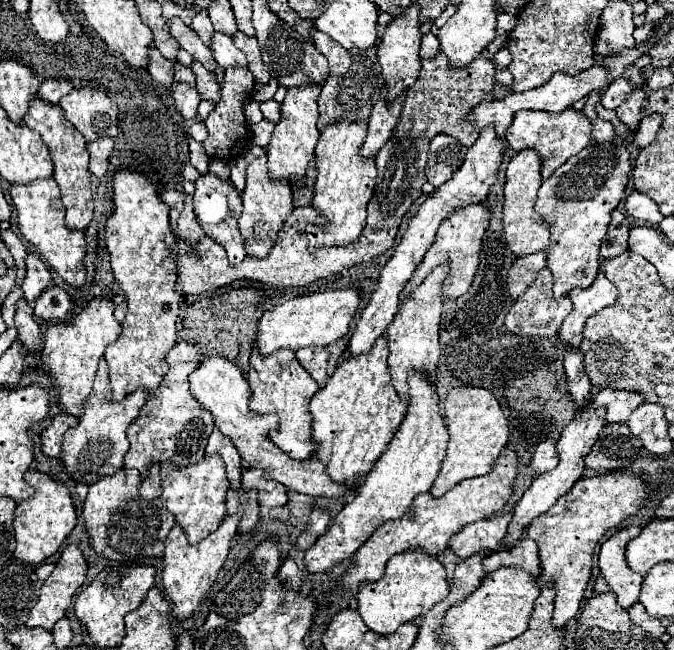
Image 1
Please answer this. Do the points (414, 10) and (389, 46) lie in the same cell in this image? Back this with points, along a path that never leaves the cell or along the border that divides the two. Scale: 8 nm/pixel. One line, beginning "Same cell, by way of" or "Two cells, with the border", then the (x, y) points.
Same cell, by way of (402, 27)

